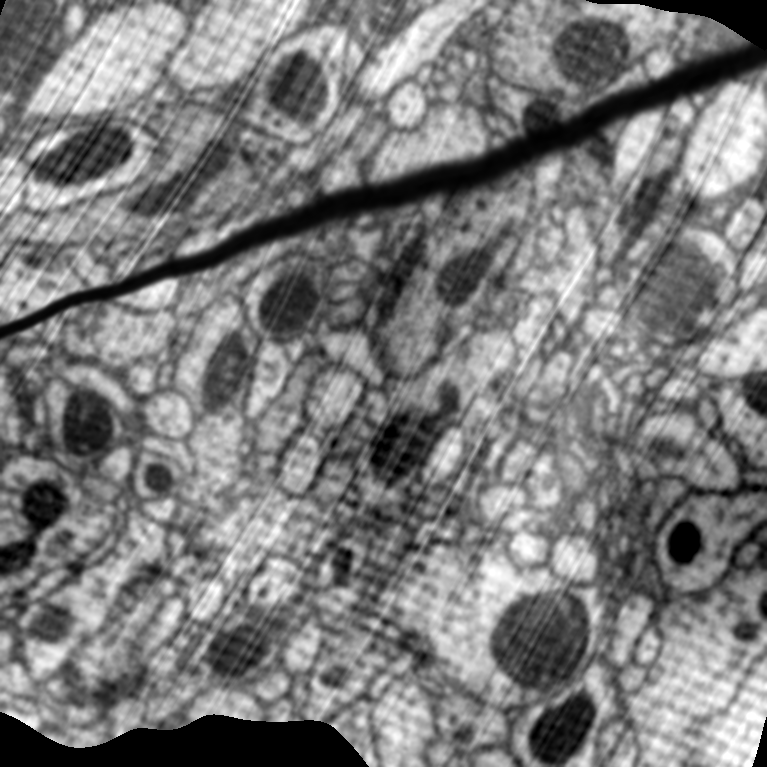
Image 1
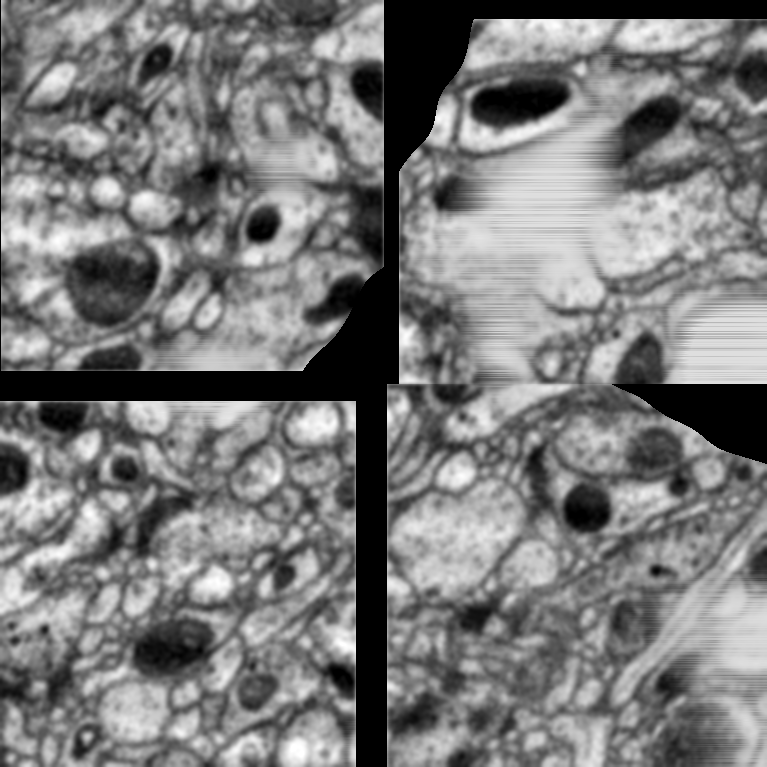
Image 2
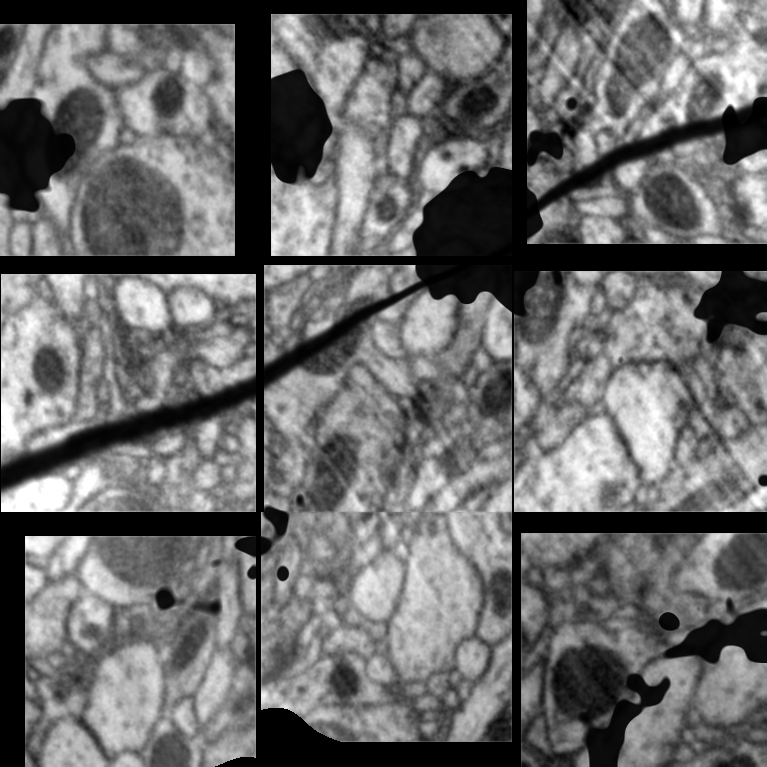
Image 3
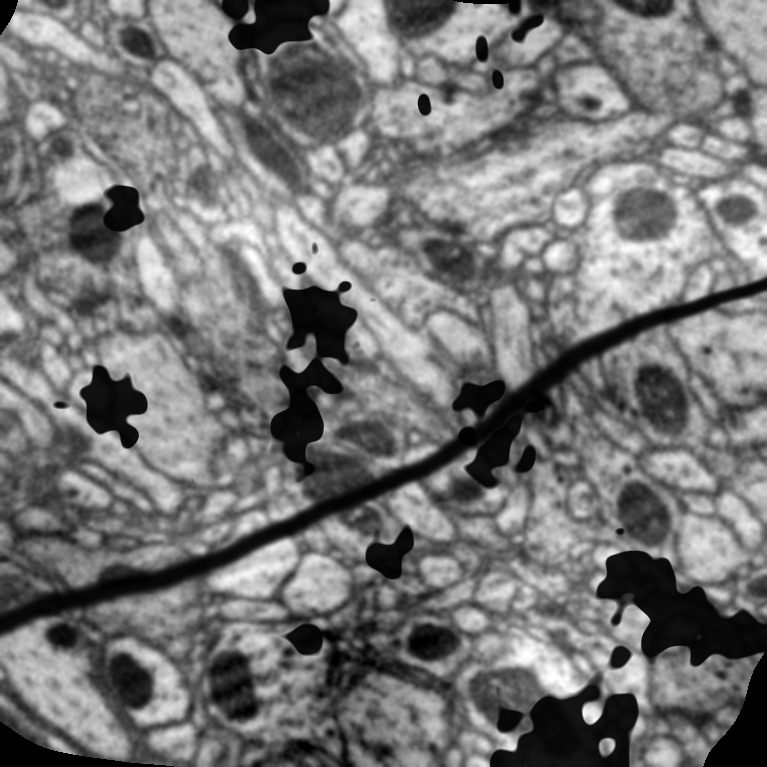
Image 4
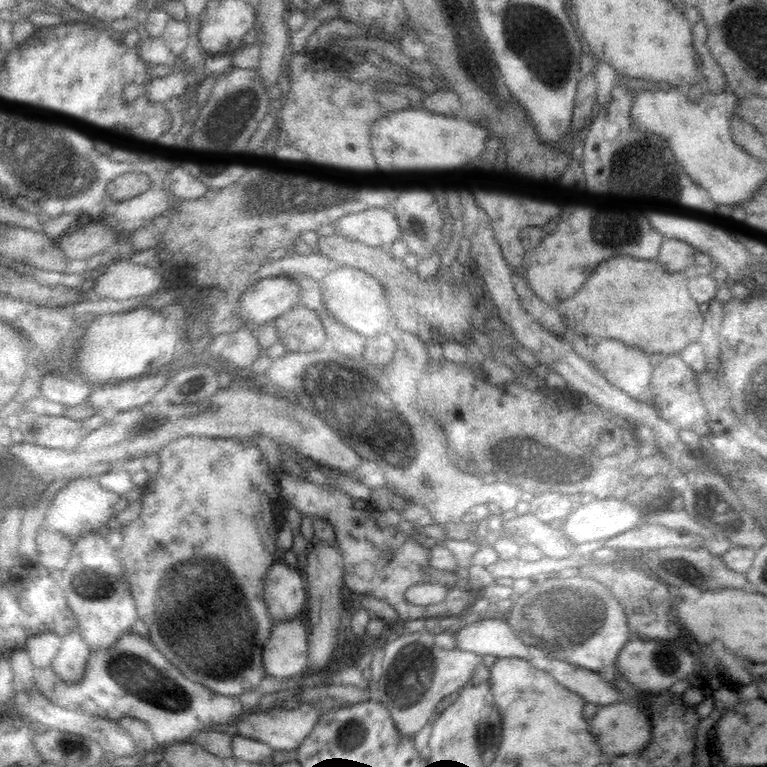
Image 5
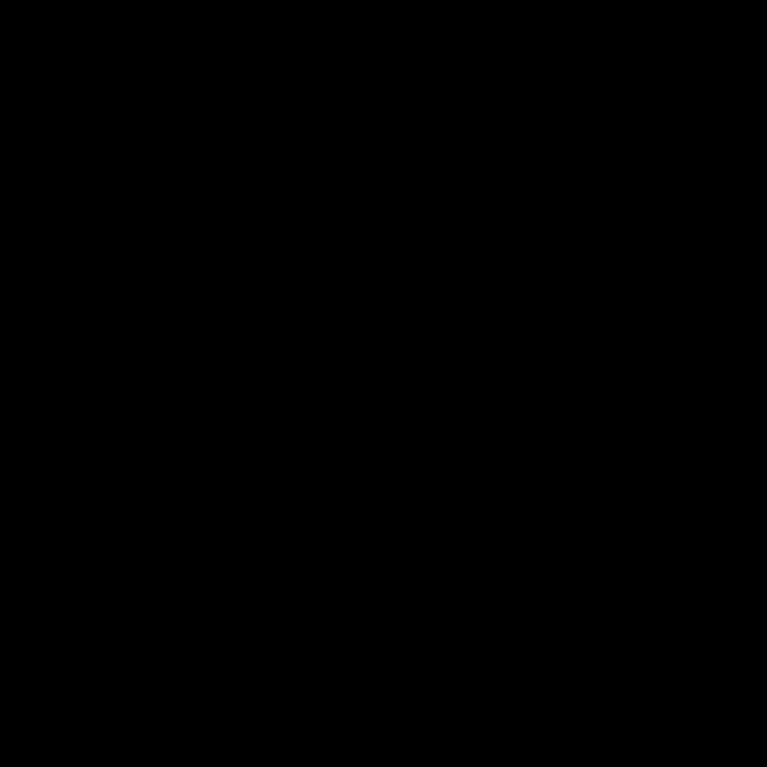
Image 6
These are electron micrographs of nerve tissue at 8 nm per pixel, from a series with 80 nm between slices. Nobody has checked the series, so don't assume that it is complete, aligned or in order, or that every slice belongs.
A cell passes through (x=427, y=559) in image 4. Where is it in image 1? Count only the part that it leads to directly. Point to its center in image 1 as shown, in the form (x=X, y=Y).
(x=165, y=412)

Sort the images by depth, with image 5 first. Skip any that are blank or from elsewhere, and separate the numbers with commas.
5, 3, 1, 2, 4

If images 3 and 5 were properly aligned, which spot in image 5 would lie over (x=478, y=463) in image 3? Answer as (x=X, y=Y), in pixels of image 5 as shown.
(x=477, y=263)

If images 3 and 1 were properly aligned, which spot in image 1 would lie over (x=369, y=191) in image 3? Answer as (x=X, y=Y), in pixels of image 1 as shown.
(x=351, y=593)

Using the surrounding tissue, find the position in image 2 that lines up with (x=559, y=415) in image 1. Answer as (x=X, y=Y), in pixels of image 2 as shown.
(x=171, y=73)

